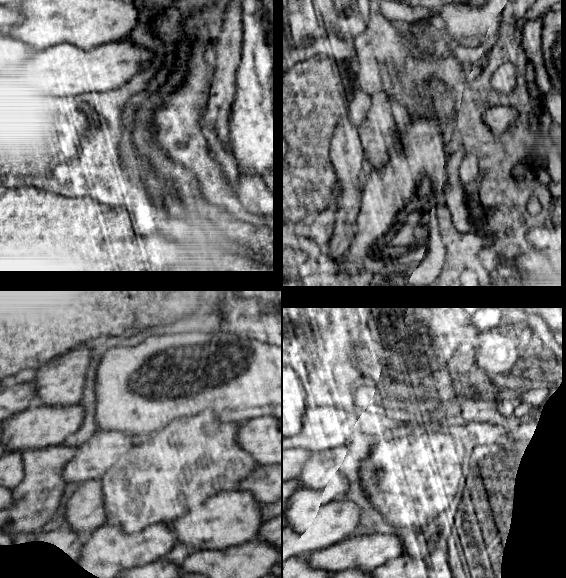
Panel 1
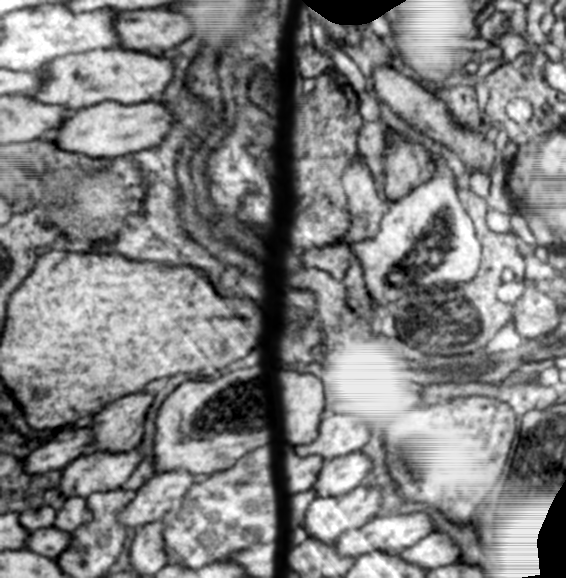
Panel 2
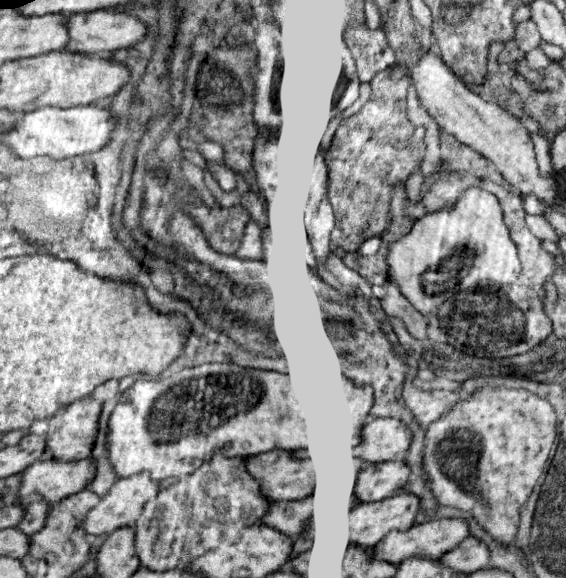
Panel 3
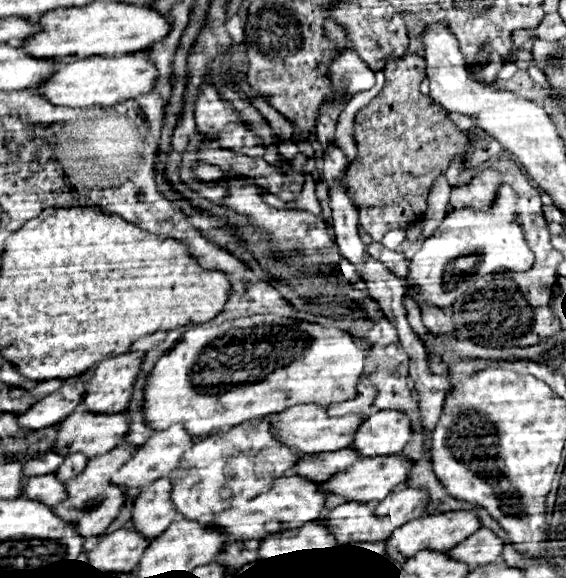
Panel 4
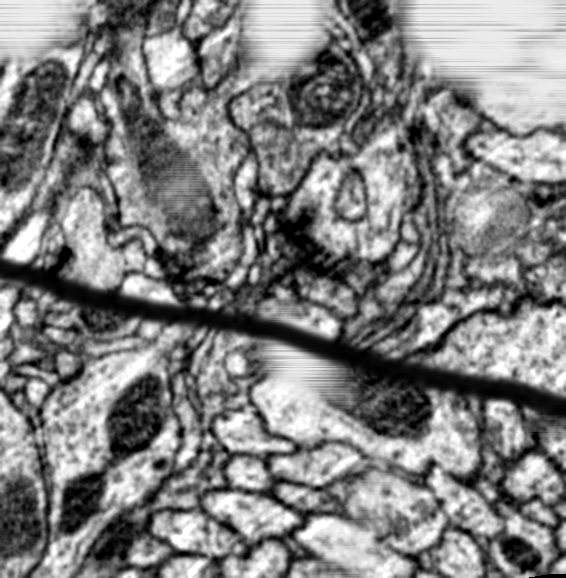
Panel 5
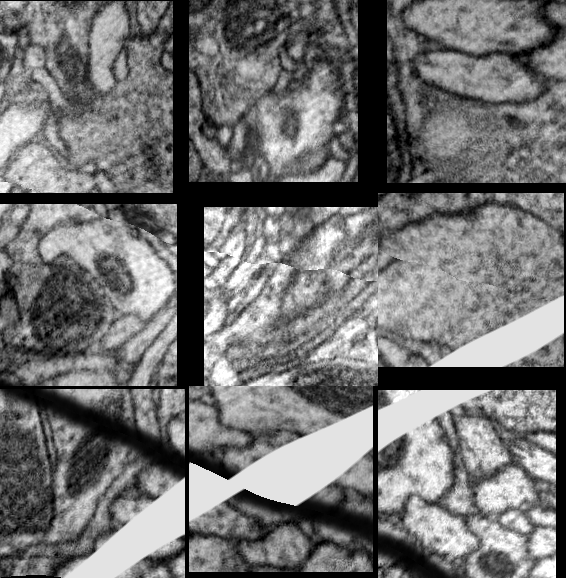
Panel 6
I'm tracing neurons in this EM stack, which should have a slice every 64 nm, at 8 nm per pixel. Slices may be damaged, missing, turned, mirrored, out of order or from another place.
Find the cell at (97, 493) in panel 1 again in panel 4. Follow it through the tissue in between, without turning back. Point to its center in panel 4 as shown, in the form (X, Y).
(153, 513)

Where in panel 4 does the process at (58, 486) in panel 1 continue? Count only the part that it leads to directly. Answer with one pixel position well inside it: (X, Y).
(93, 502)

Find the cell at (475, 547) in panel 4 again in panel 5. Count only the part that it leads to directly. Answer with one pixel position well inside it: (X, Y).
(142, 552)

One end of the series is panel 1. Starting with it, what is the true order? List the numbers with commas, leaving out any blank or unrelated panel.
1, 2, 3, 4, 6, 5

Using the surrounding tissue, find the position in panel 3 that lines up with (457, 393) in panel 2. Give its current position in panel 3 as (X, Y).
(502, 393)

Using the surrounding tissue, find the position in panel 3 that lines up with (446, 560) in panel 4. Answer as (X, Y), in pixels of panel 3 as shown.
(428, 572)

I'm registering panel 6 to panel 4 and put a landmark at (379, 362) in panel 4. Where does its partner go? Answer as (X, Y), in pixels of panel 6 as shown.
(216, 366)

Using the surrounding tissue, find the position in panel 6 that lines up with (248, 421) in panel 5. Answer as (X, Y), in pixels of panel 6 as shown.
(213, 418)

